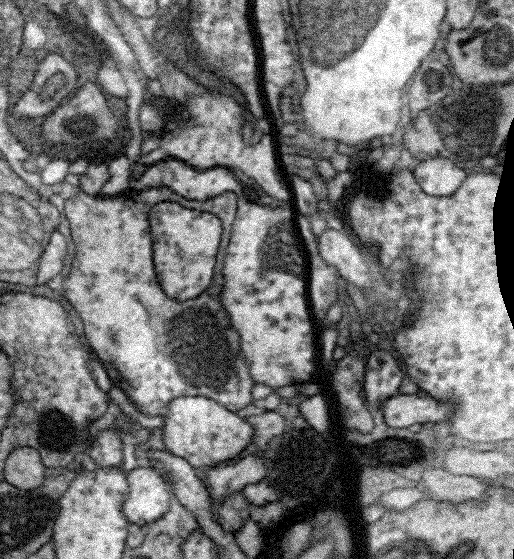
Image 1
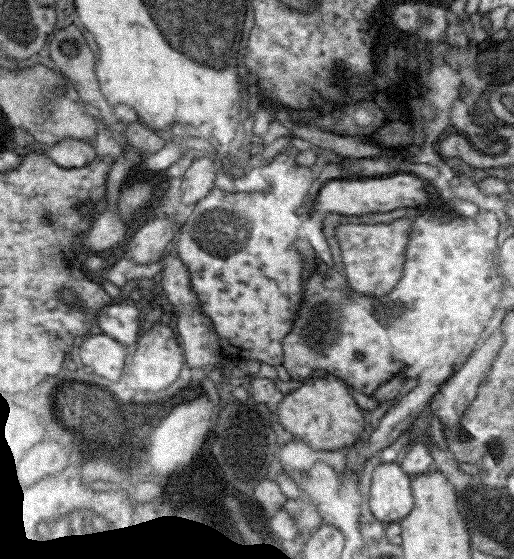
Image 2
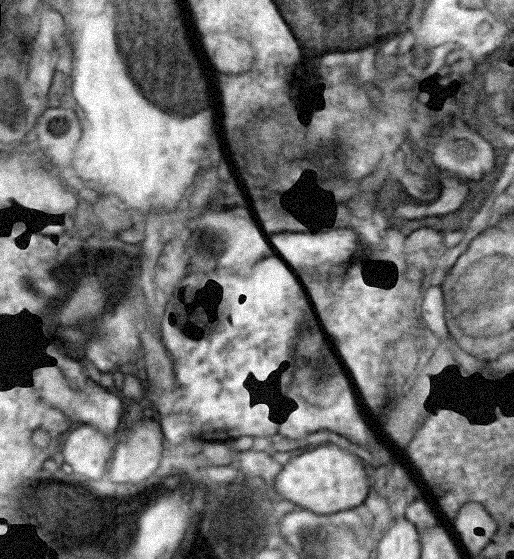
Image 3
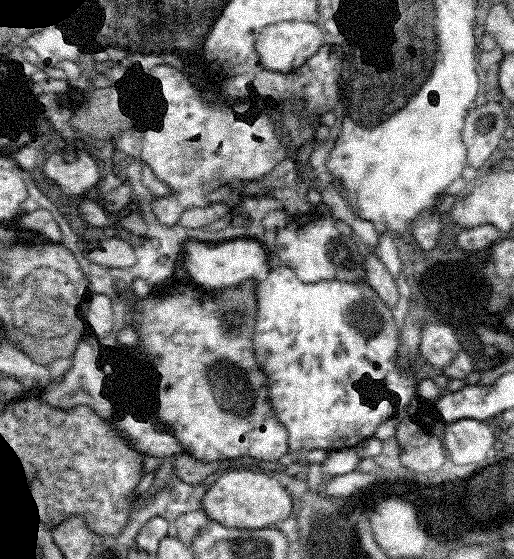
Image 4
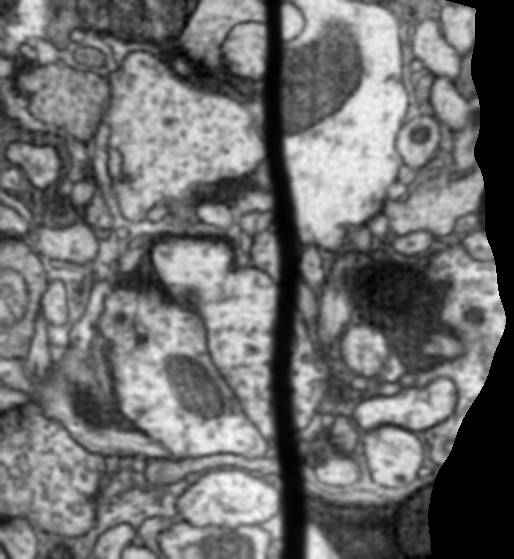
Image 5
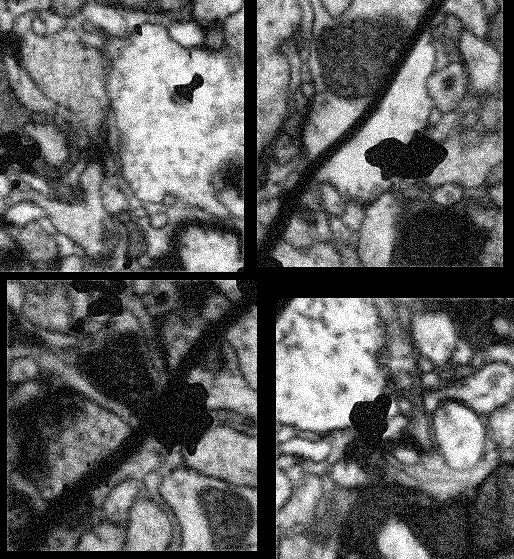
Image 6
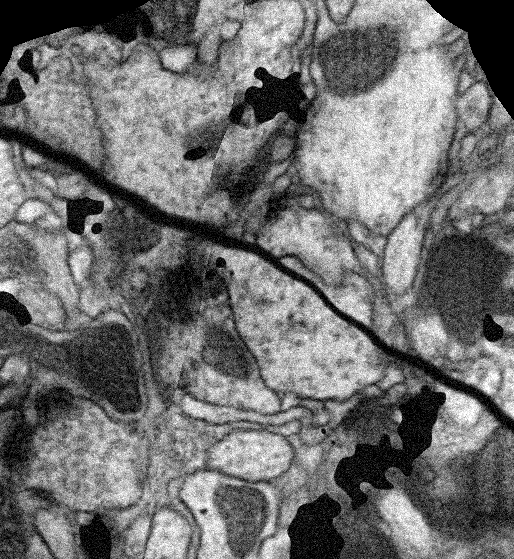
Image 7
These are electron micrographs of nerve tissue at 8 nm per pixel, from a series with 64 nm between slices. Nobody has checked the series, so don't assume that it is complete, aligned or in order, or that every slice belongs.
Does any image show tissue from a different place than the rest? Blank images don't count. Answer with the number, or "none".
none

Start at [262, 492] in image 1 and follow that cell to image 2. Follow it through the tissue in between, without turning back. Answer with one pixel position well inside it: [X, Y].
[287, 487]

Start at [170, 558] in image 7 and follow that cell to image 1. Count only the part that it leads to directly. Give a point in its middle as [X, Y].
[147, 501]

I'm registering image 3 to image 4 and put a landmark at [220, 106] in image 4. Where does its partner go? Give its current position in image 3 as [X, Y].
[291, 109]

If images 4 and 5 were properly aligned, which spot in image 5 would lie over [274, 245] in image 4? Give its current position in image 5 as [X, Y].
[247, 242]

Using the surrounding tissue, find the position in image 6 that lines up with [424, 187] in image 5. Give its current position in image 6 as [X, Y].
[454, 134]

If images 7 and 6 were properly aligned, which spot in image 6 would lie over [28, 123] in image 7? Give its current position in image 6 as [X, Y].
[33, 91]

